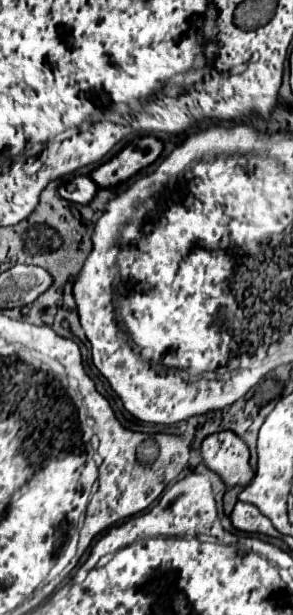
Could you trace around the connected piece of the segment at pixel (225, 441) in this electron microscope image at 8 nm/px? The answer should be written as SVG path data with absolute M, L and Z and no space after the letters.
M233 430L209 434L201 442L201 458L207 468L217 472L225 486L247 486L255 476L249 466L249 446Z

